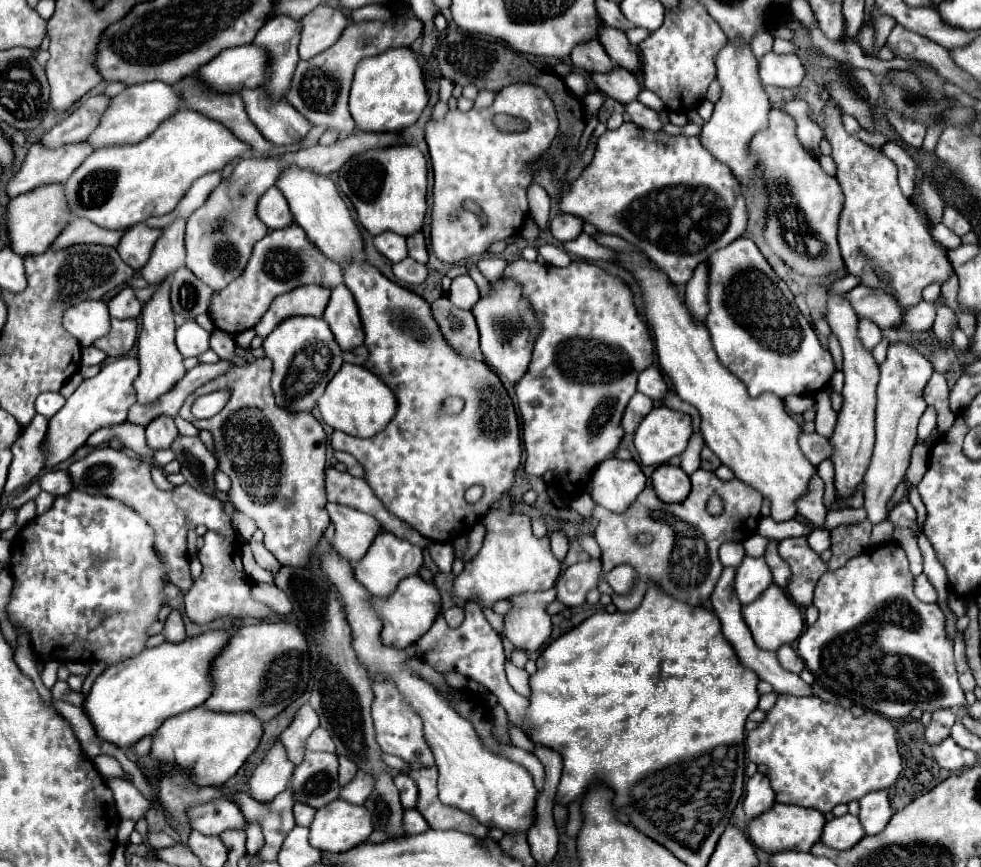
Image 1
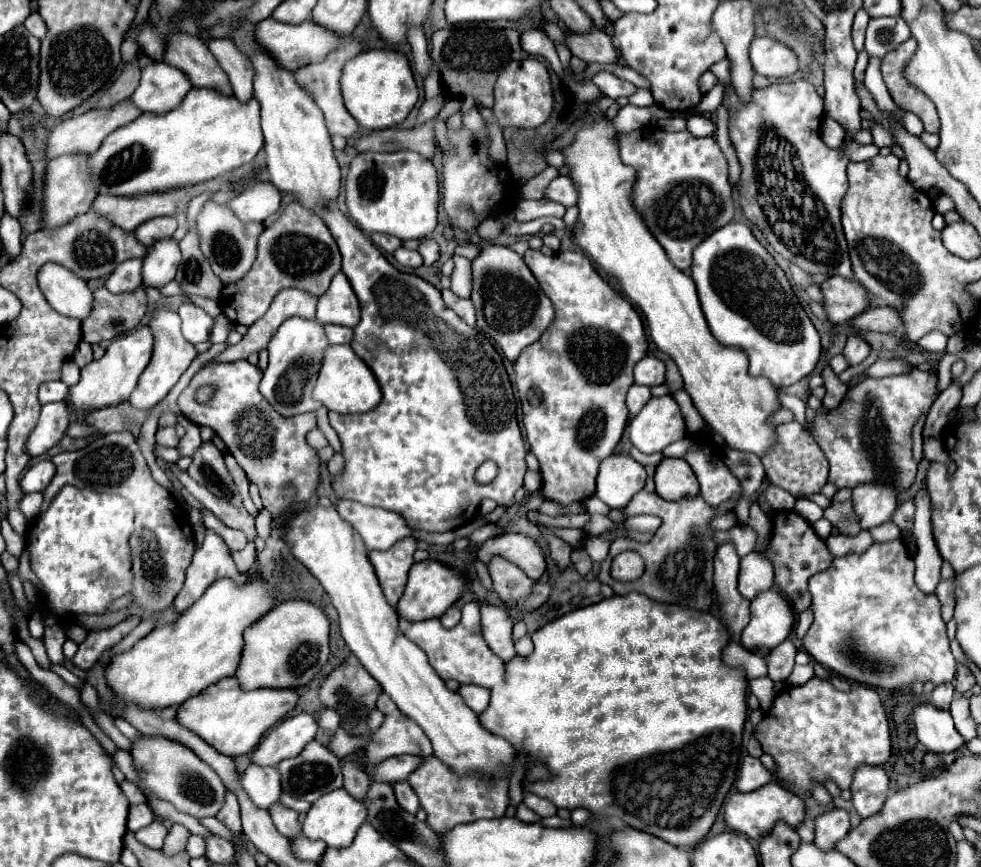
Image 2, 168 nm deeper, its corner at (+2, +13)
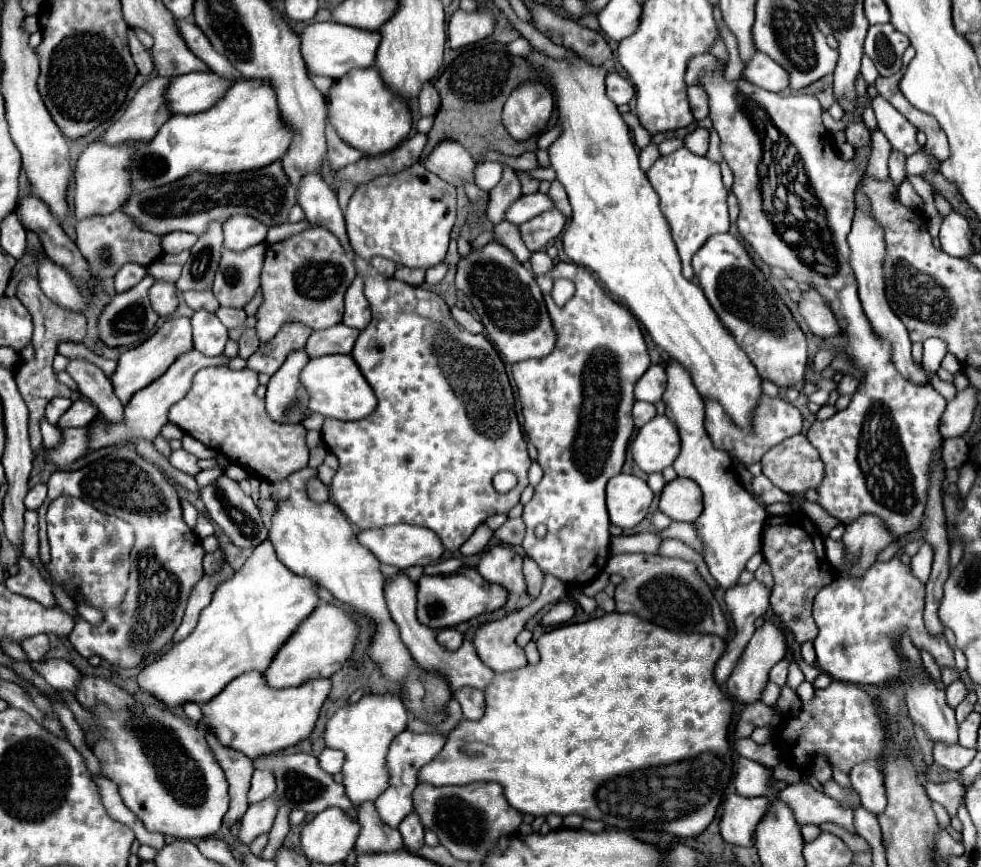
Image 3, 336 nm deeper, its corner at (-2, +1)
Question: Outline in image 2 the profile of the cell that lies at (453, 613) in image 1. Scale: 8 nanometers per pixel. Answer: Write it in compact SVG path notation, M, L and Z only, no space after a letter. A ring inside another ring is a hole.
M454 605L454 607L450 607L442 617L440 617L440 623L446 627L446 629L452 629L454 625L458 625L458 621L460 621L460 609Z

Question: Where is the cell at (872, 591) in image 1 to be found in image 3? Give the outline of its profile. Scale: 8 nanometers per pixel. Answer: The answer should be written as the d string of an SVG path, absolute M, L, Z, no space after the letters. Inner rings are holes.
M898 557L872 565L864 577L836 577L814 599L814 621L818 625L814 649L820 669L836 681L882 685L902 673L904 657L900 653L900 641L904 635L912 639L916 649L930 653L940 669L956 669L950 645L944 635L930 635L926 631L922 611L924 583Z

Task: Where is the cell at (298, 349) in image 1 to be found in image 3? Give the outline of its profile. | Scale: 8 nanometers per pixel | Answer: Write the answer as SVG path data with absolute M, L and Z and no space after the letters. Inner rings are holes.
M296 349L284 365L270 377L266 391L266 413L278 423L302 423L308 415L308 391L300 381L300 371L310 361L306 349Z

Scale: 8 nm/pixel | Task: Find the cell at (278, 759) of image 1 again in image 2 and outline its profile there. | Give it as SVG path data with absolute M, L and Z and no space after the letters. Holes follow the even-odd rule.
M250 765L242 775L242 789L250 797L250 801L260 809L270 809L282 789L280 789L280 775L276 769L260 769L258 765Z

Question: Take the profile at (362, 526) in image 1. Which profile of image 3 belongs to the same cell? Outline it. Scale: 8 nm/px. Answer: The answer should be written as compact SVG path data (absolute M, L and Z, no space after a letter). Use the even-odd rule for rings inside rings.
M390 525L384 529L364 529L358 533L358 541L368 547L380 563L394 565L398 569L406 569L412 565L428 565L434 559L438 559L444 553L444 547L440 545L436 533L424 529L424 527L414 527L414 525Z

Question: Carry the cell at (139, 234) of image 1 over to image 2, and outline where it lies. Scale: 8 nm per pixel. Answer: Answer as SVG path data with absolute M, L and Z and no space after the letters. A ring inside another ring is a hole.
M156 217L152 221L146 221L144 225L140 225L140 229L136 229L136 237L140 237L142 245L154 245L160 239L172 237L172 233L178 229L178 221L174 217Z

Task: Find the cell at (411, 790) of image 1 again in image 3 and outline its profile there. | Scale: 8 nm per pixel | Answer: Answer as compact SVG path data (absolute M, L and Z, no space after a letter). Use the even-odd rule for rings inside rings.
M410 813L398 827L398 831L402 833L402 839L404 839L404 845L410 849L410 851L416 851L424 845L424 827L418 819L416 813Z

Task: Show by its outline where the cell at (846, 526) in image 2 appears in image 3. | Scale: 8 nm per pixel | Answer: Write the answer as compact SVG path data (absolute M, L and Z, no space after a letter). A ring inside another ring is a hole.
M804 501L804 513L806 515L810 515L810 519L812 519L812 523L820 529L820 535L822 537L828 537L828 533L830 533L830 529L834 529L840 521L836 519L836 517L832 517L822 505L818 505L818 503L810 503L810 501Z

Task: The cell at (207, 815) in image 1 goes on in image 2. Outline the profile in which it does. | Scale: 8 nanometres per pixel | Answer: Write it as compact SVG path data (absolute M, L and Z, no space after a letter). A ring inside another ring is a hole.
M140 735L132 741L130 755L134 759L134 771L138 775L138 789L146 799L156 797L172 803L180 813L192 817L214 817L224 805L226 787L212 767L208 767L192 749L186 745L152 735Z

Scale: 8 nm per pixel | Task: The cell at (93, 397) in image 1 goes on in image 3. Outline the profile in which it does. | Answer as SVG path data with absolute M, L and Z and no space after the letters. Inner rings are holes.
M174 317L170 321L166 321L150 339L146 339L142 345L132 347L128 351L124 351L118 359L118 367L114 371L114 375L110 377L112 385L114 385L114 393L120 399L120 403L126 407L128 401L132 399L132 395L140 389L144 389L146 385L150 385L154 379L158 379L174 361L176 357L180 357L184 351L192 349L192 329L190 329L190 321L188 317Z

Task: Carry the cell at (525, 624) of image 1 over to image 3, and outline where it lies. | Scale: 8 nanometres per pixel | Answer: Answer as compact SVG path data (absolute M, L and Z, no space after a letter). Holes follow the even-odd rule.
M492 547L486 551L478 563L478 573L494 585L500 585L508 595L524 595L526 581L522 575L522 557L510 547Z

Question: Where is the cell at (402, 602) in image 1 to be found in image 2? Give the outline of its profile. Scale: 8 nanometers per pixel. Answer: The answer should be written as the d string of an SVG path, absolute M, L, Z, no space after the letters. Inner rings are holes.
M422 561L414 563L410 573L408 573L408 585L404 589L404 595L396 607L398 615L408 619L408 621L424 621L424 619L438 619L450 605L454 605L466 591L468 587L468 577L452 569L448 565L442 565L440 561Z

